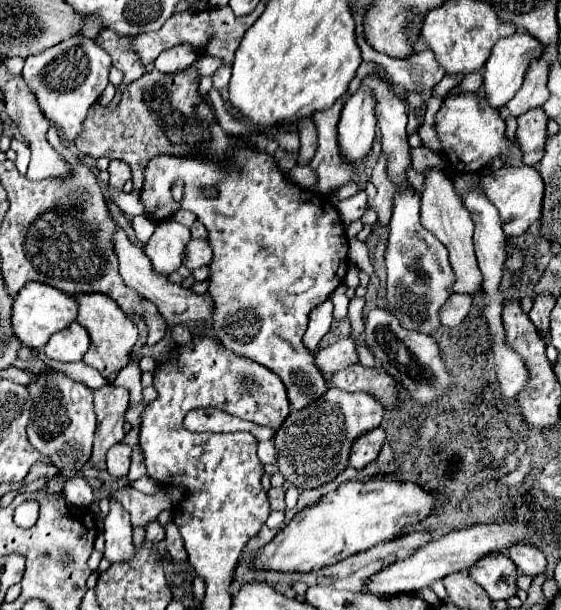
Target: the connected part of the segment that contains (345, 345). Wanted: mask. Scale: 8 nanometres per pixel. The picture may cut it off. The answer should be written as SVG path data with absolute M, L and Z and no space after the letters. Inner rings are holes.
M343 338L337 340L335 344L319 350L315 354L315 364L317 368L321 368L321 372L325 374L325 378L331 382L333 372L339 372L343 368L347 368L349 364L357 364L359 362L359 352L355 348L355 342L351 342L351 338Z

